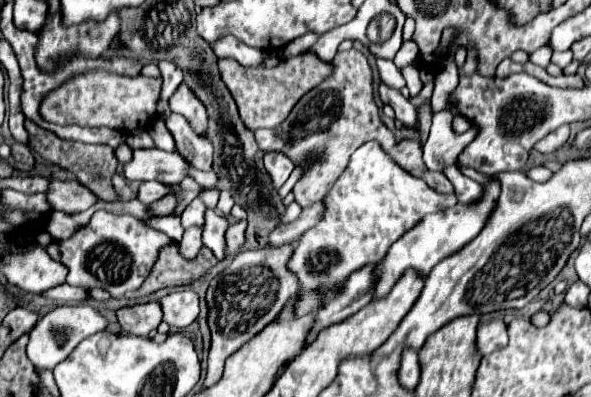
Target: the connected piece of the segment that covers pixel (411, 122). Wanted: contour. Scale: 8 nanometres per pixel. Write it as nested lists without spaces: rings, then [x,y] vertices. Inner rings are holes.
[[[380,84],[380,98],[394,108],[396,120],[400,120],[402,126],[406,126],[406,128],[410,128],[410,130],[416,130],[418,114],[416,114],[416,108],[408,102],[408,98],[404,98],[398,90],[386,88],[384,84]]]

